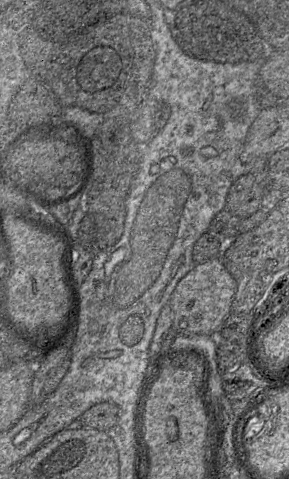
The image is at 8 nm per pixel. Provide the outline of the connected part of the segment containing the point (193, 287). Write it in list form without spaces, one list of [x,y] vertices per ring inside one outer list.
[[[221,255],[205,263],[196,264],[177,284],[170,302],[173,311],[172,329],[176,334],[205,334],[217,336],[220,328],[231,314],[232,301],[237,282],[226,269]]]

